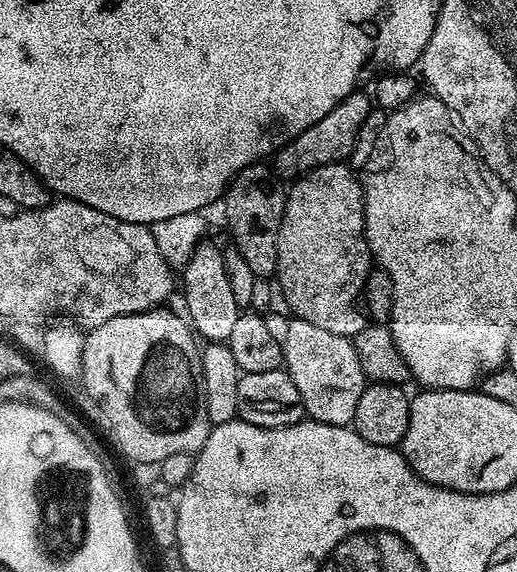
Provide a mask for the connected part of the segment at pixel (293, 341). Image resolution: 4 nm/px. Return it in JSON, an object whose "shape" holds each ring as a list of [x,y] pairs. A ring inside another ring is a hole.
{"shape":[[[292,316],[289,336],[283,344],[283,365],[297,391],[301,391],[303,411],[310,420],[345,426],[354,422],[357,402],[369,382],[361,371],[361,359],[357,359],[352,338],[333,335],[333,331],[324,331],[314,323]]]}

